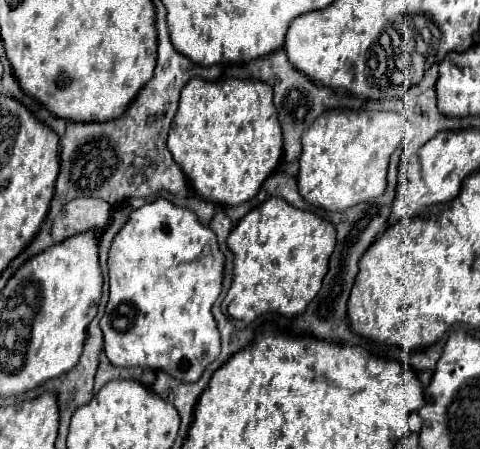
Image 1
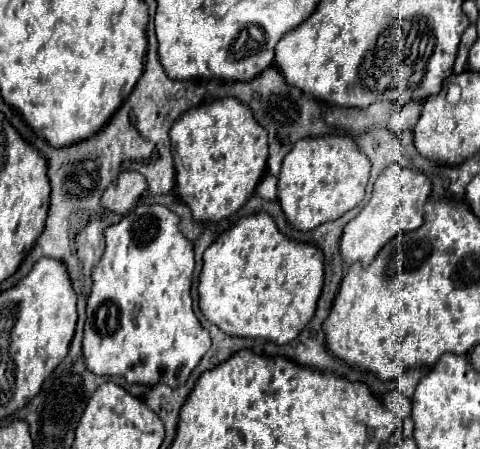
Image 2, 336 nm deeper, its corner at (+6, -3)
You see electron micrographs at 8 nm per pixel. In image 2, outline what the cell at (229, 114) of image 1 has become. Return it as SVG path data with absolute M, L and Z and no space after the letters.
M222 98L192 108L192 112L176 120L170 130L170 140L176 188L192 210L194 222L218 222L236 214L266 172L266 132L256 124L248 106L240 104L236 98Z

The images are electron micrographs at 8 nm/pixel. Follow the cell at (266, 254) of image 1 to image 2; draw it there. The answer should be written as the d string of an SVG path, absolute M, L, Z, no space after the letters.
M256 212L252 216L246 216L242 220L238 220L238 224L234 228L230 228L228 232L224 232L214 244L210 244L204 252L204 266L200 272L200 280L198 280L198 296L200 296L200 310L202 314L216 324L218 328L222 328L224 332L228 332L230 336L244 336L244 338L264 338L270 340L274 344L288 344L290 340L294 340L300 330L314 318L316 312L316 302L320 296L324 284L324 258L320 256L320 252L316 252L316 248L312 248L312 244L302 244L302 242L294 242L290 238L286 238L274 224L274 220L266 214L266 212Z

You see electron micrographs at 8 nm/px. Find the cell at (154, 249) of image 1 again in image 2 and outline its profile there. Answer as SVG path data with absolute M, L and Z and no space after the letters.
M140 204L138 208L130 210L118 224L108 226L106 232L104 232L104 236L106 236L106 248L104 248L102 258L92 268L92 286L90 286L88 308L86 308L88 318L86 318L84 340L82 340L82 356L84 356L86 368L92 374L96 374L96 376L102 376L102 374L122 376L122 378L126 378L128 384L146 384L146 386L166 384L170 388L182 386L188 380L190 372L200 362L200 358L208 352L208 348L210 348L210 334L208 334L206 328L202 328L202 324L198 322L198 318L194 316L194 310L192 310L190 288L192 288L192 274L194 274L194 252L192 252L192 244L178 230L178 216L172 210L168 210L166 206L162 206L162 204L154 204L154 206Z

